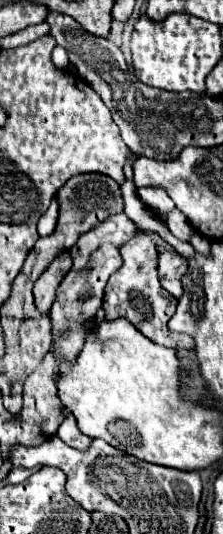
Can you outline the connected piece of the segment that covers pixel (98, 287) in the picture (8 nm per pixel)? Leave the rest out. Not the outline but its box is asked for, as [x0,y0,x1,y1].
[50,212,140,362]

